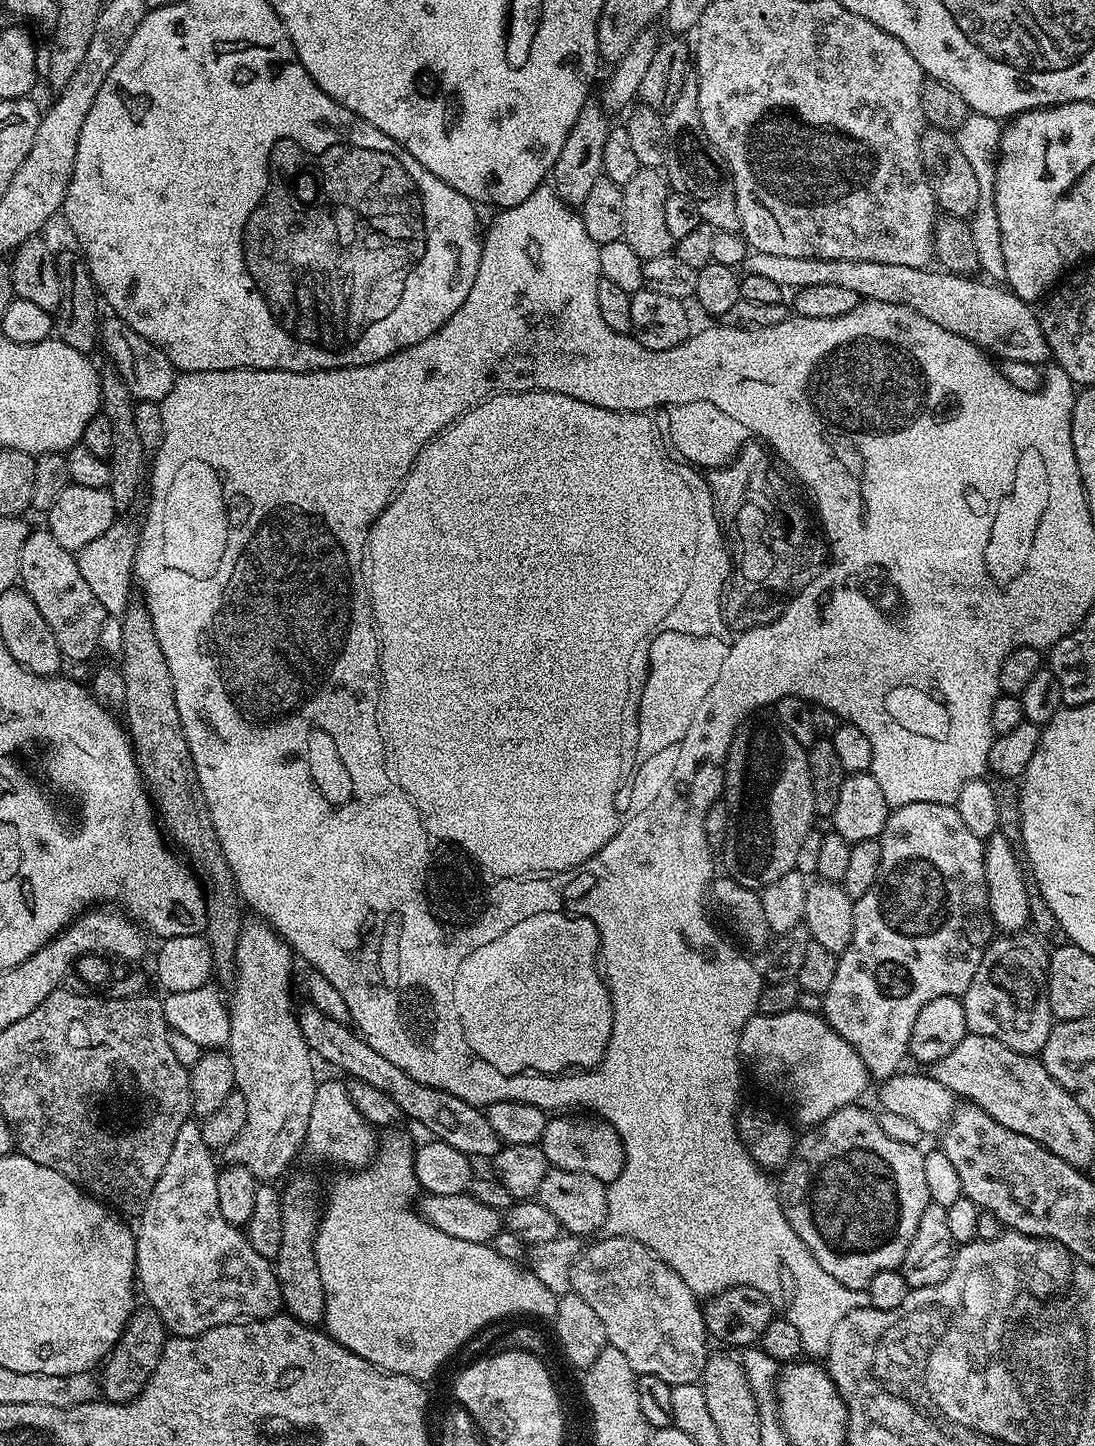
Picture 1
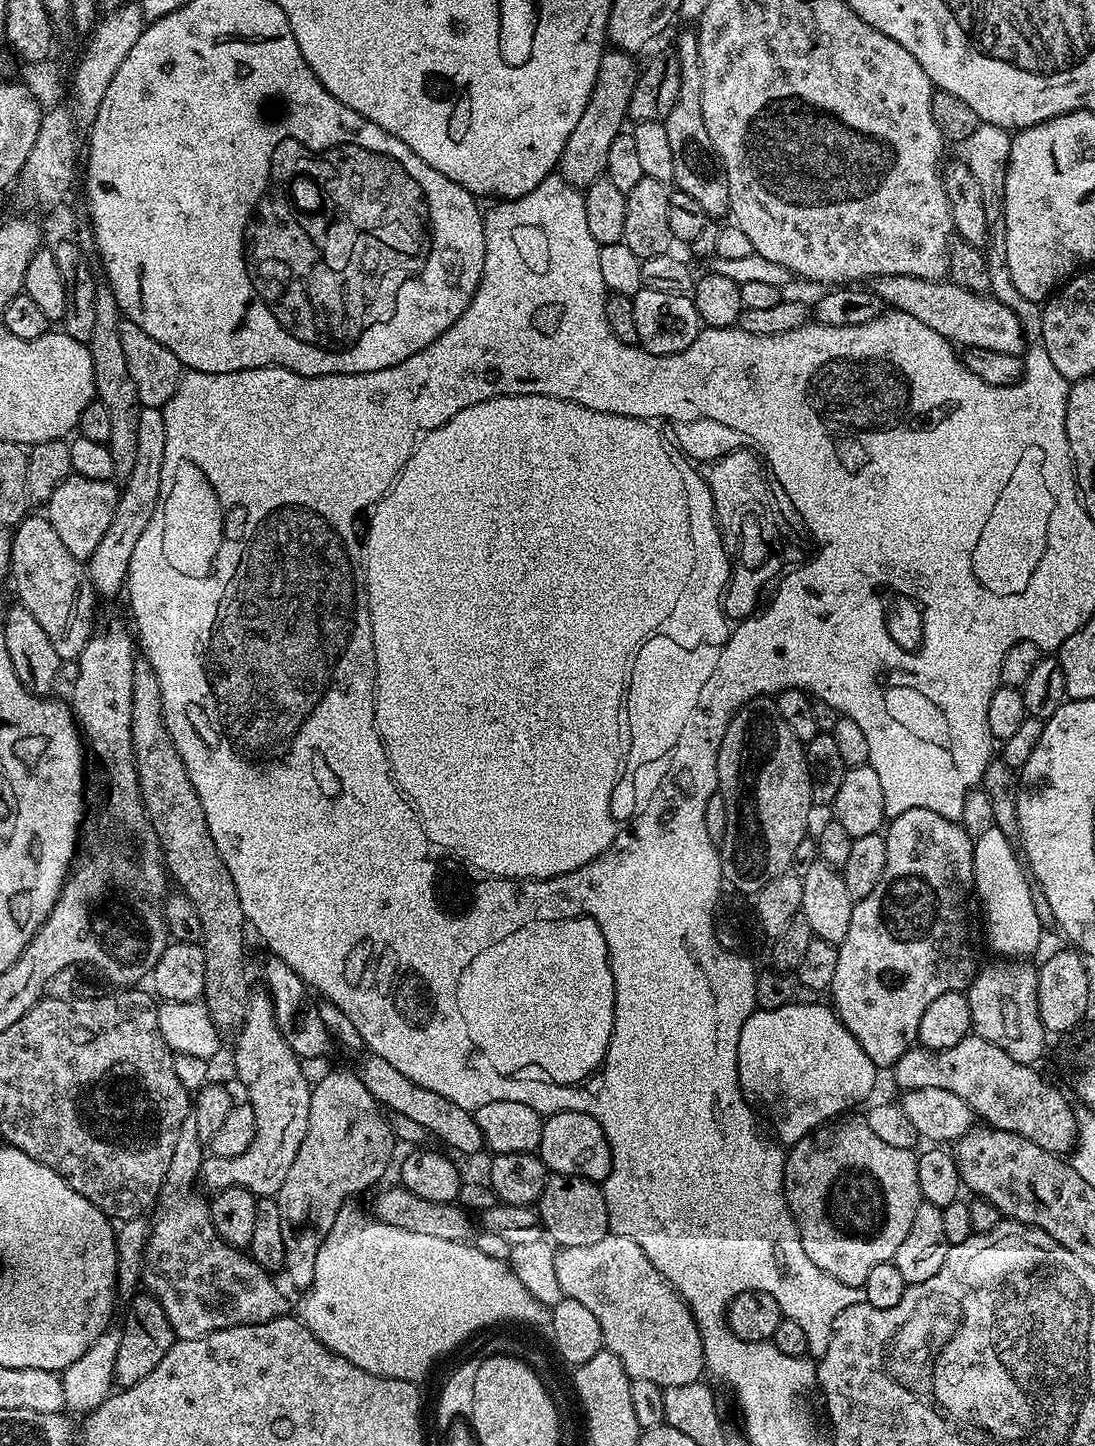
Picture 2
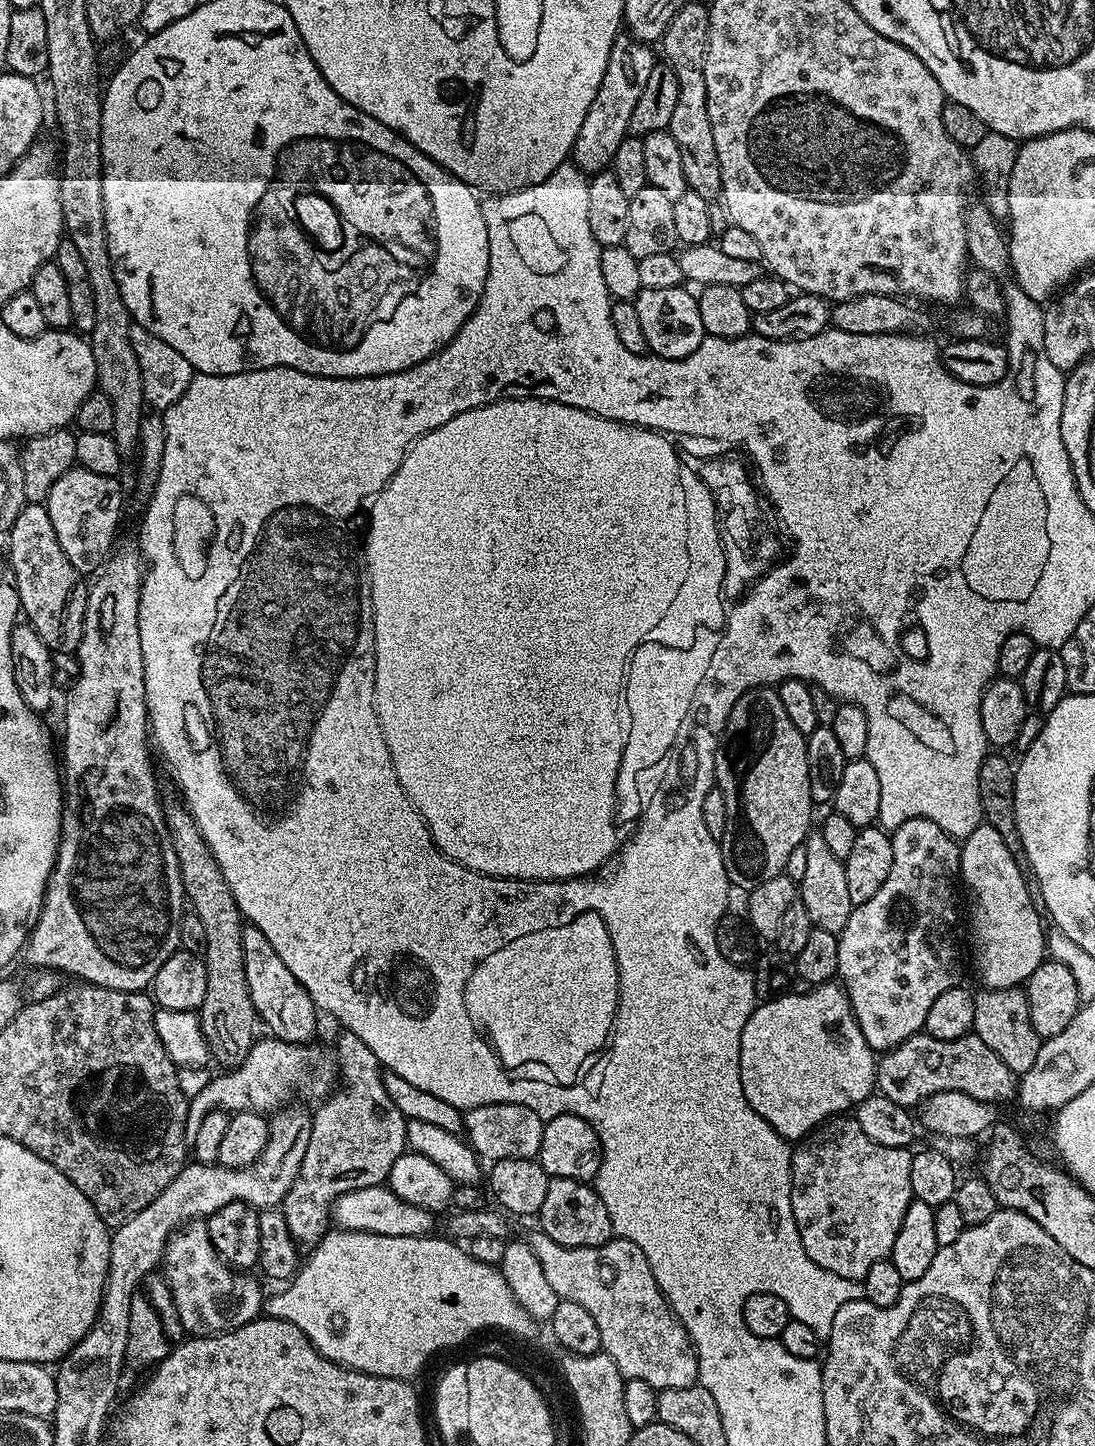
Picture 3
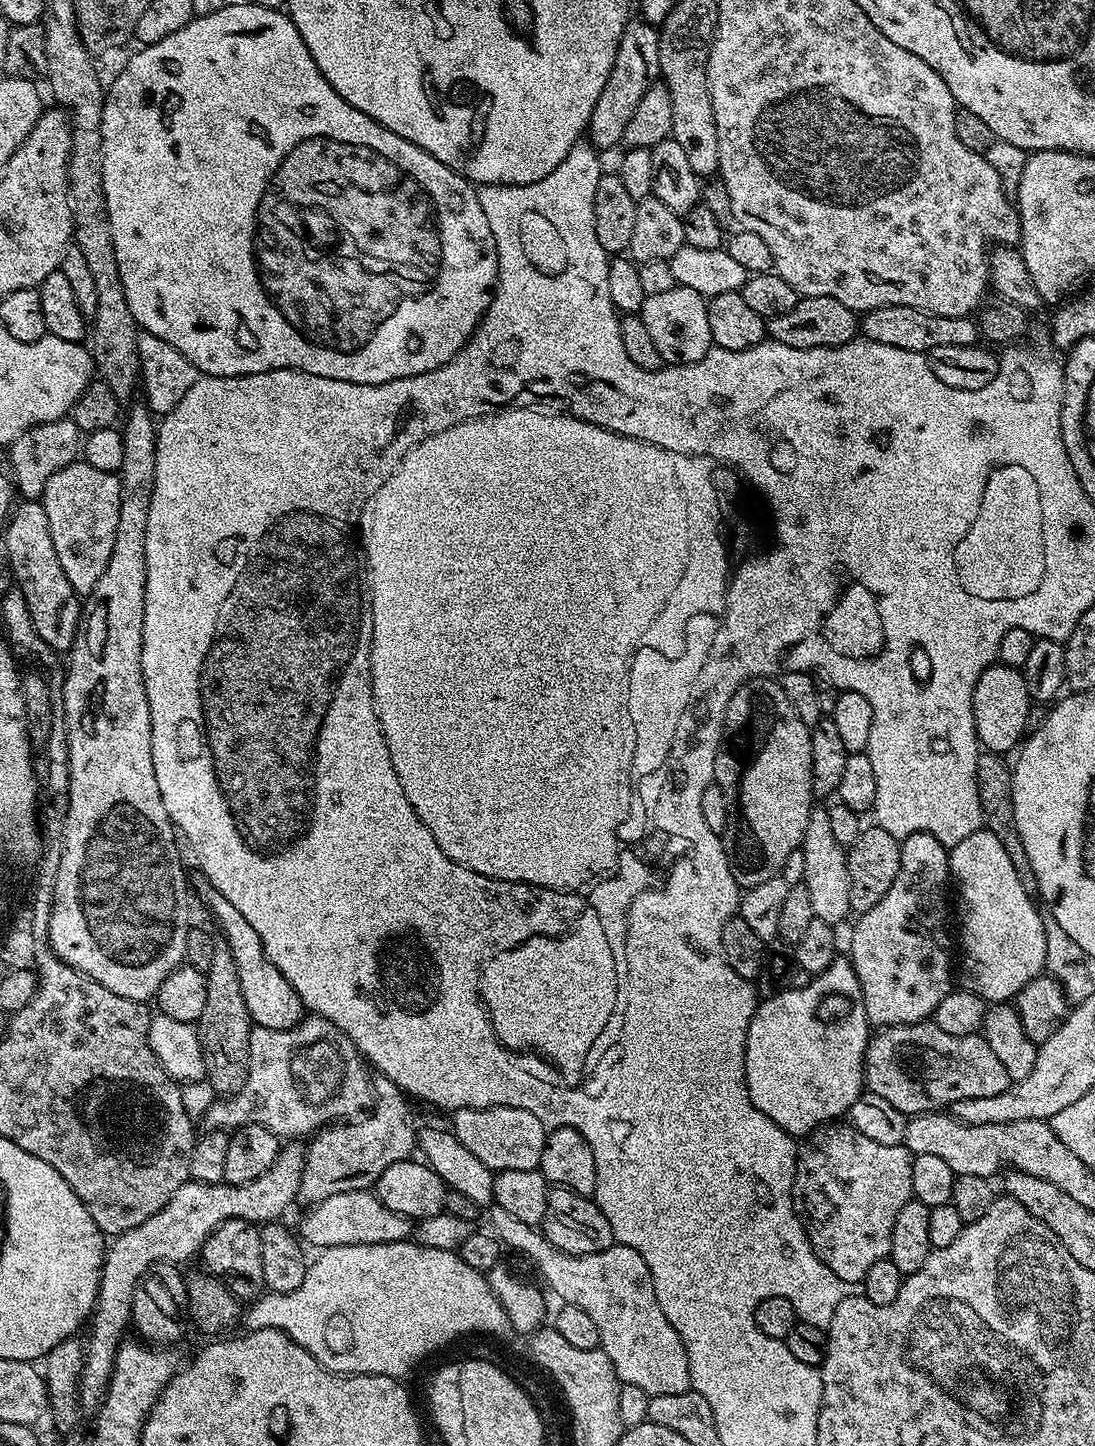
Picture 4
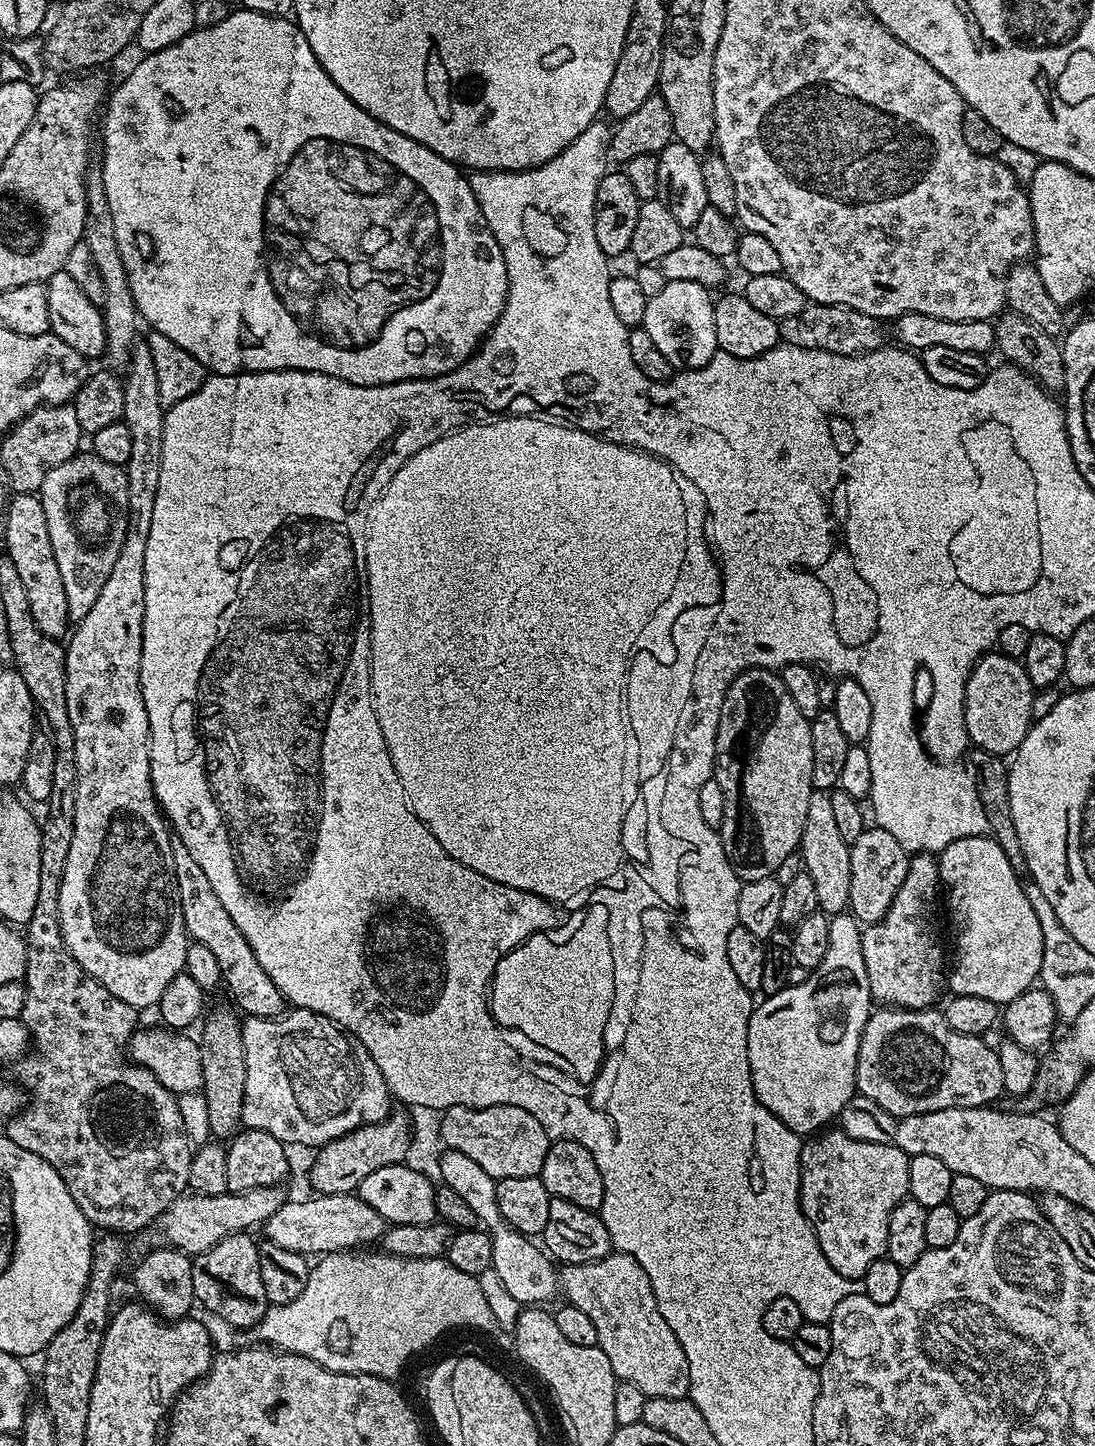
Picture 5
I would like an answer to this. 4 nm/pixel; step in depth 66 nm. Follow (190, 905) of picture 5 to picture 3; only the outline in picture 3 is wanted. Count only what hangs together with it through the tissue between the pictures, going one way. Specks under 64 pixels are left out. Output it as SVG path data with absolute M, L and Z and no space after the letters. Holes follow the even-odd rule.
M251 926L244 929L244 965L246 982L250 986L250 1002L254 1002L259 1023L263 1027L265 1024L275 1039L291 1044L309 1043L316 1032L316 1003L302 986L302 982L298 982L298 978L294 978L294 974L286 970L286 962L278 958L278 950L270 946L266 934Z

